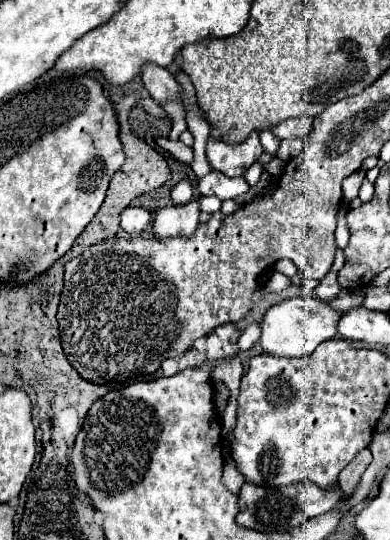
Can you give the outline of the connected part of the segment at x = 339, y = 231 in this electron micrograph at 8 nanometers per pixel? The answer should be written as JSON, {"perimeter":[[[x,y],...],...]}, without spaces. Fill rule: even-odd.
{"perimeter":[[[344,203],[342,209],[338,211],[338,223],[336,223],[336,245],[340,249],[344,249],[348,245],[348,225],[346,225],[346,213],[348,213],[348,205]]]}

